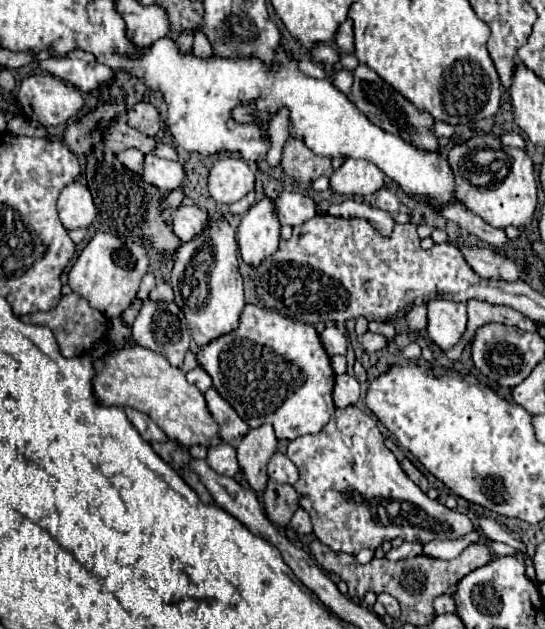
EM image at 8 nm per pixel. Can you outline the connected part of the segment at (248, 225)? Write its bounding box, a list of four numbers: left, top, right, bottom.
[236,198,280,268]

